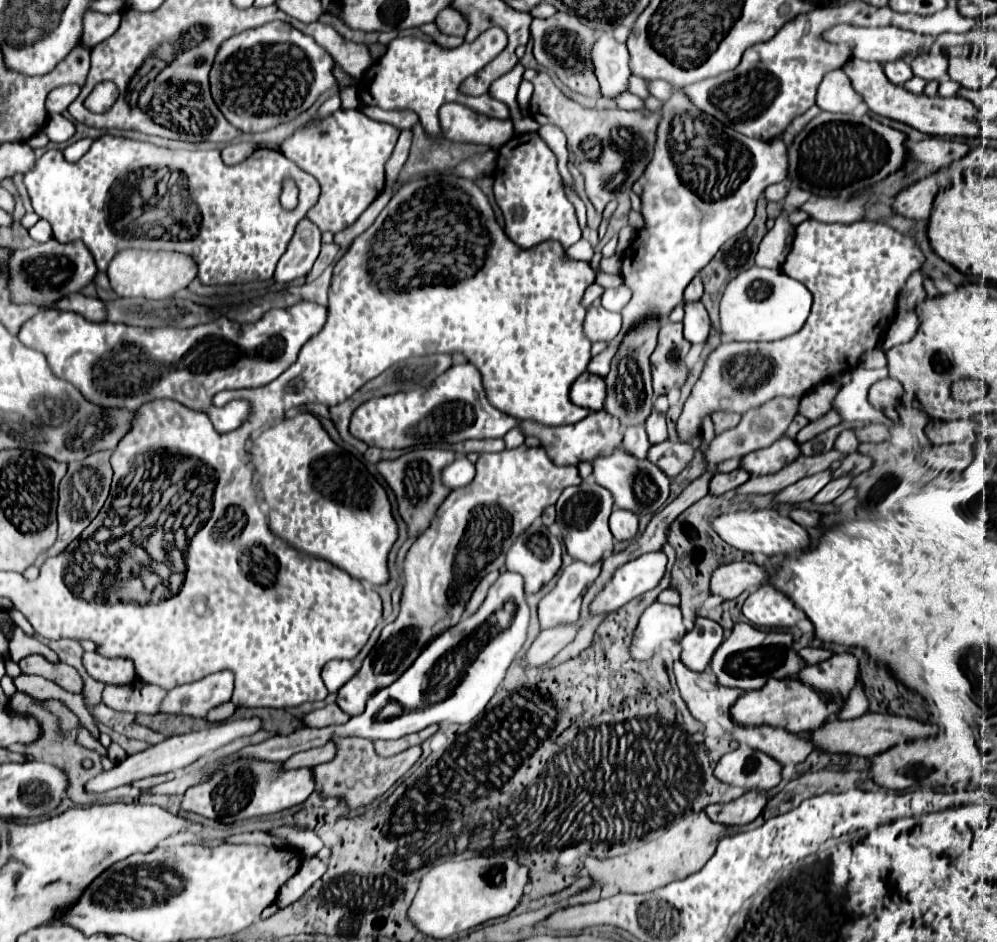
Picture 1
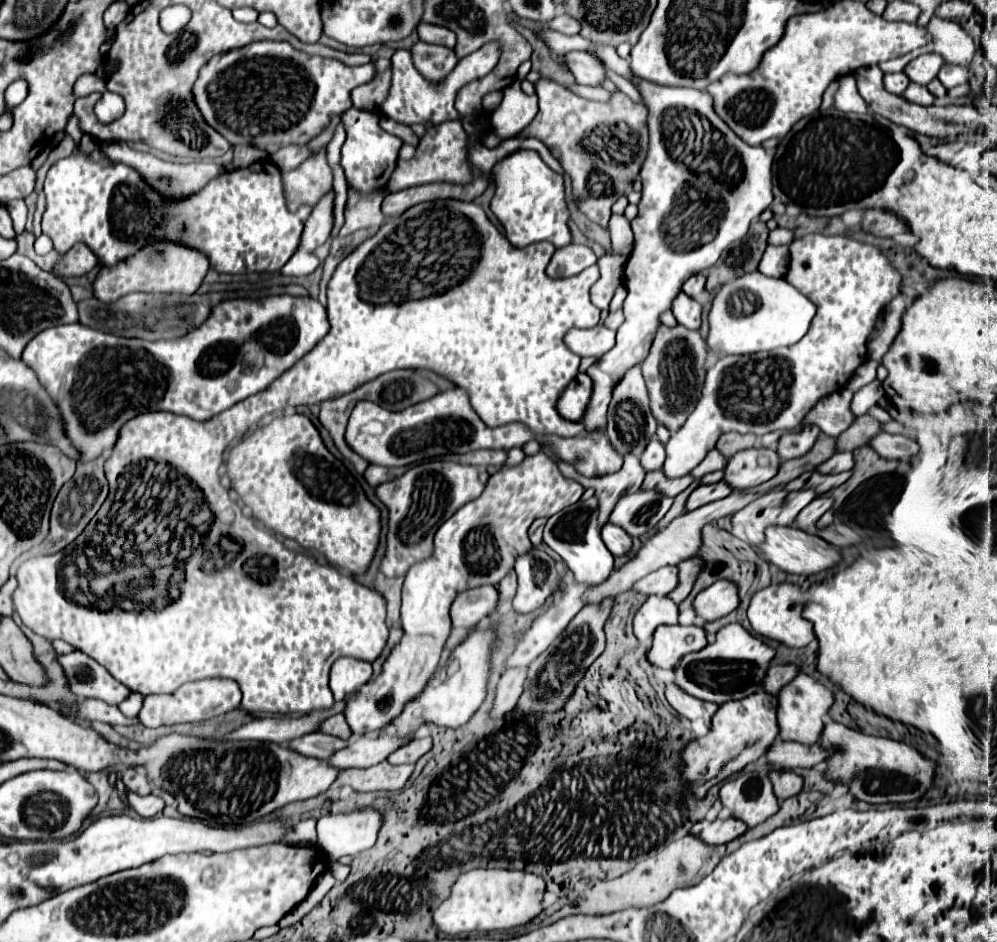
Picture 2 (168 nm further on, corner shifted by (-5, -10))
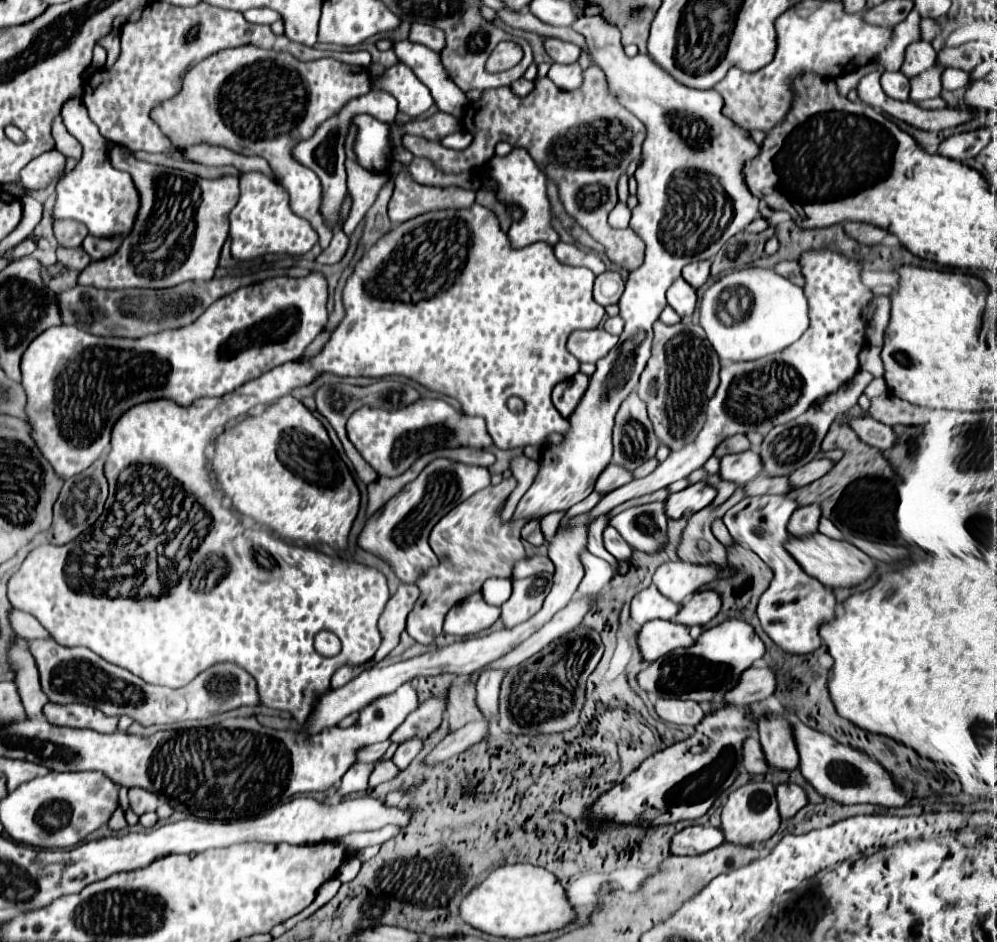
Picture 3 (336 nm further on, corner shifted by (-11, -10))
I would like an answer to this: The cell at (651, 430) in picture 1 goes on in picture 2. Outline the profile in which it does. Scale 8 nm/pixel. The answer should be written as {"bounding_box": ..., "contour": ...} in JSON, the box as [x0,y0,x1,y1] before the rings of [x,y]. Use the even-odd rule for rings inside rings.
{"bounding_box":[642,438,666,470],"contour":[[[652,438],[650,444],[646,446],[644,454],[642,454],[642,466],[646,466],[646,470],[656,470],[664,464],[666,460],[666,450],[664,450],[664,444],[658,440],[658,438]]]}

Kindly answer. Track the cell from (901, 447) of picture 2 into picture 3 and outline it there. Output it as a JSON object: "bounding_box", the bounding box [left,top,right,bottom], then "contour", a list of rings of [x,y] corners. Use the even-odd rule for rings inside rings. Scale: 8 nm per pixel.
{"bounding_box":[848,414,896,450],"contour":[[[868,414],[854,416],[848,420],[848,426],[858,434],[860,440],[864,440],[870,446],[876,446],[880,450],[888,450],[896,442],[896,436],[892,434],[890,426],[884,426],[882,422],[876,422]]]}

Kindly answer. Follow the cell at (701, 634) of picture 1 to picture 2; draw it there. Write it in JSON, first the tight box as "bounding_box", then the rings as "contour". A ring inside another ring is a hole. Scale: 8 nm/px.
{"bounding_box":[648,626,708,670],"contour":[[[658,626],[648,660],[666,670],[674,670],[690,652],[700,652],[708,646],[706,630],[700,626]]]}

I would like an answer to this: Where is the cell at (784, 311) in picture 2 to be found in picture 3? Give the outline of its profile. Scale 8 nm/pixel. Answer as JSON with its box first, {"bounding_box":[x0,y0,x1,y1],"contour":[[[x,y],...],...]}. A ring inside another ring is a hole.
{"bounding_box":[700,268,808,362],"contour":[[[744,268],[732,274],[726,274],[702,296],[700,302],[700,326],[706,330],[706,336],[712,344],[712,348],[718,352],[720,360],[732,360],[732,362],[748,362],[756,358],[764,358],[770,354],[776,354],[784,348],[788,348],[792,342],[796,342],[804,330],[808,328],[808,302],[796,284],[782,278],[774,270],[768,268]]]}

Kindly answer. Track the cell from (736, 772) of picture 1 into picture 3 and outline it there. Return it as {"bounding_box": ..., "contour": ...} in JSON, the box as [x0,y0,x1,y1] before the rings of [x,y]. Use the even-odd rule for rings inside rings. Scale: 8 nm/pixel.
{"bounding_box":[722,782,780,846],"contour":[[[748,782],[746,786],[734,790],[722,808],[722,832],[726,842],[738,846],[754,846],[772,838],[780,828],[780,814],[776,804],[776,790],[770,782]]]}

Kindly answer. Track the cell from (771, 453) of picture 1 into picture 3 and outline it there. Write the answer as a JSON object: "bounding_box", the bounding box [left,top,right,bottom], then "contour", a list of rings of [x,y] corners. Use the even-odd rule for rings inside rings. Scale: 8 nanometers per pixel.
{"bounding_box":[718,452,762,486],"contour":[[[740,452],[740,454],[726,454],[720,460],[720,472],[718,476],[722,480],[734,482],[738,486],[742,486],[744,482],[748,482],[752,476],[760,474],[762,466],[760,466],[760,456],[756,452]]]}

